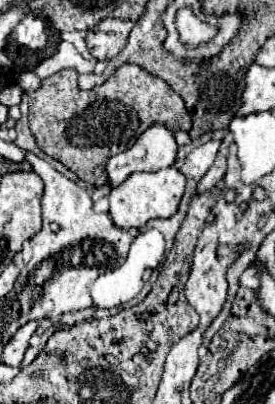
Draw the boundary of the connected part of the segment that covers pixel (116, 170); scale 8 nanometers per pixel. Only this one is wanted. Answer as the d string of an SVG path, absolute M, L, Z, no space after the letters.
M151 126L139 140L125 152L111 156L105 166L107 184L117 188L135 172L157 172L161 168L169 168L175 164L177 144L173 132L165 126Z

